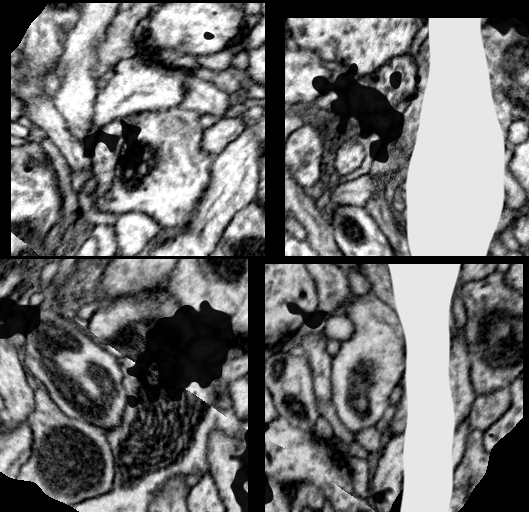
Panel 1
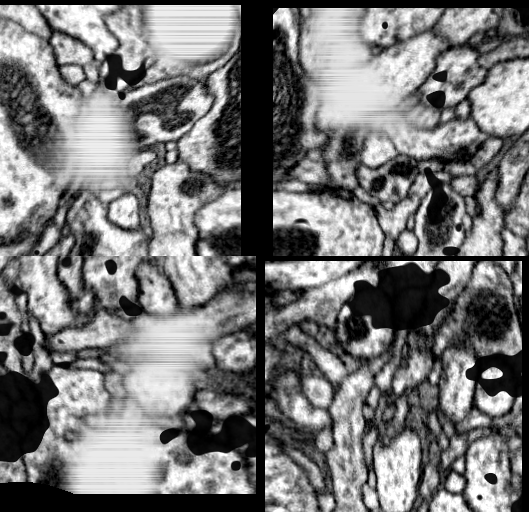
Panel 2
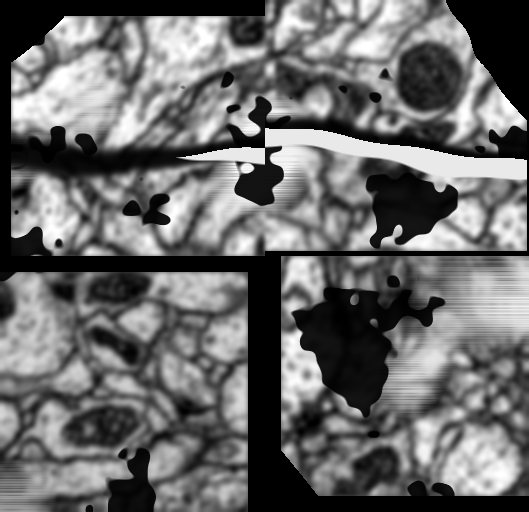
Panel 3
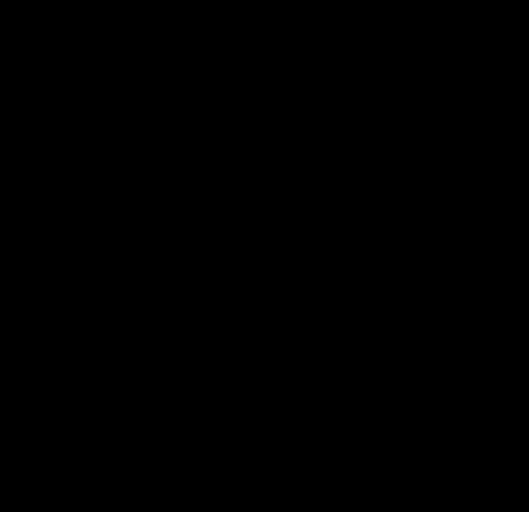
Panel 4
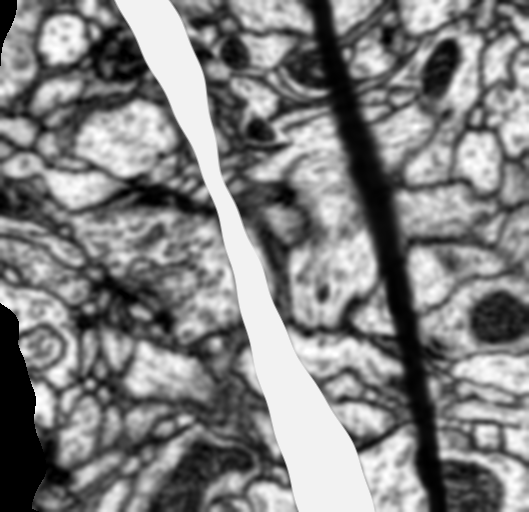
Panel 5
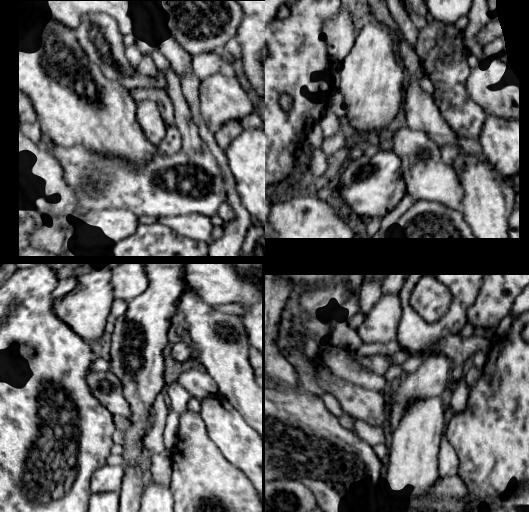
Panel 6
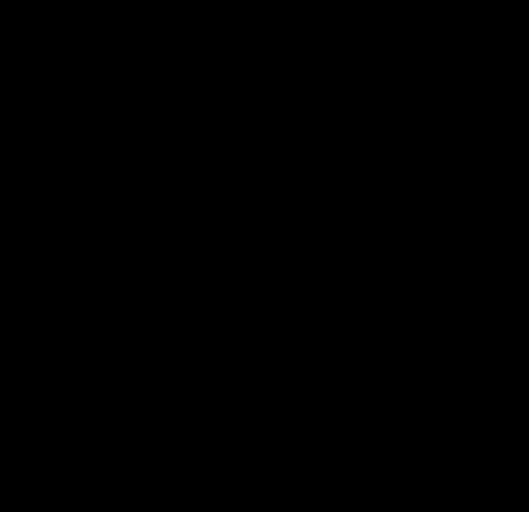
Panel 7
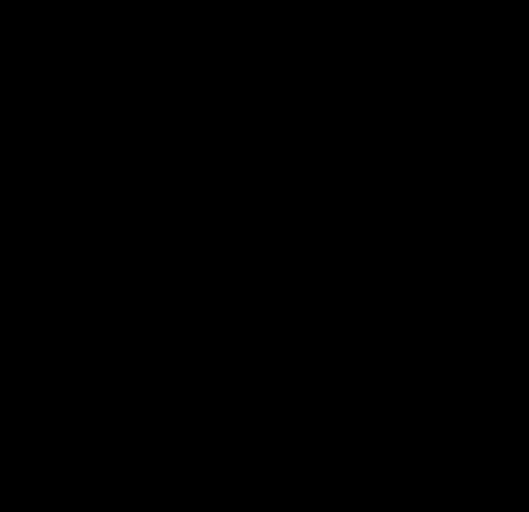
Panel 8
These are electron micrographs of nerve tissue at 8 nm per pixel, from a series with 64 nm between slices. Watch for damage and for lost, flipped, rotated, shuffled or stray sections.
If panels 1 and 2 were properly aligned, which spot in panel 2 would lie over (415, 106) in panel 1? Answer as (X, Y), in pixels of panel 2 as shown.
(341, 496)

